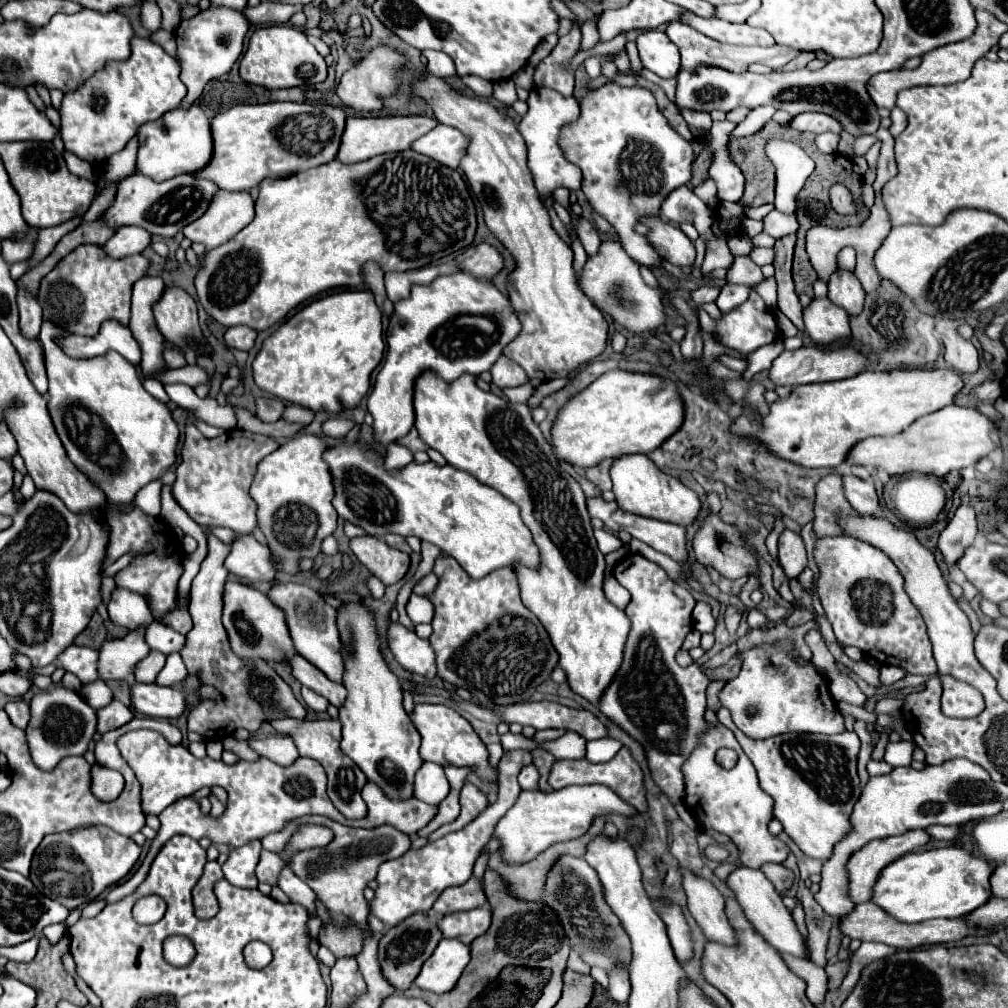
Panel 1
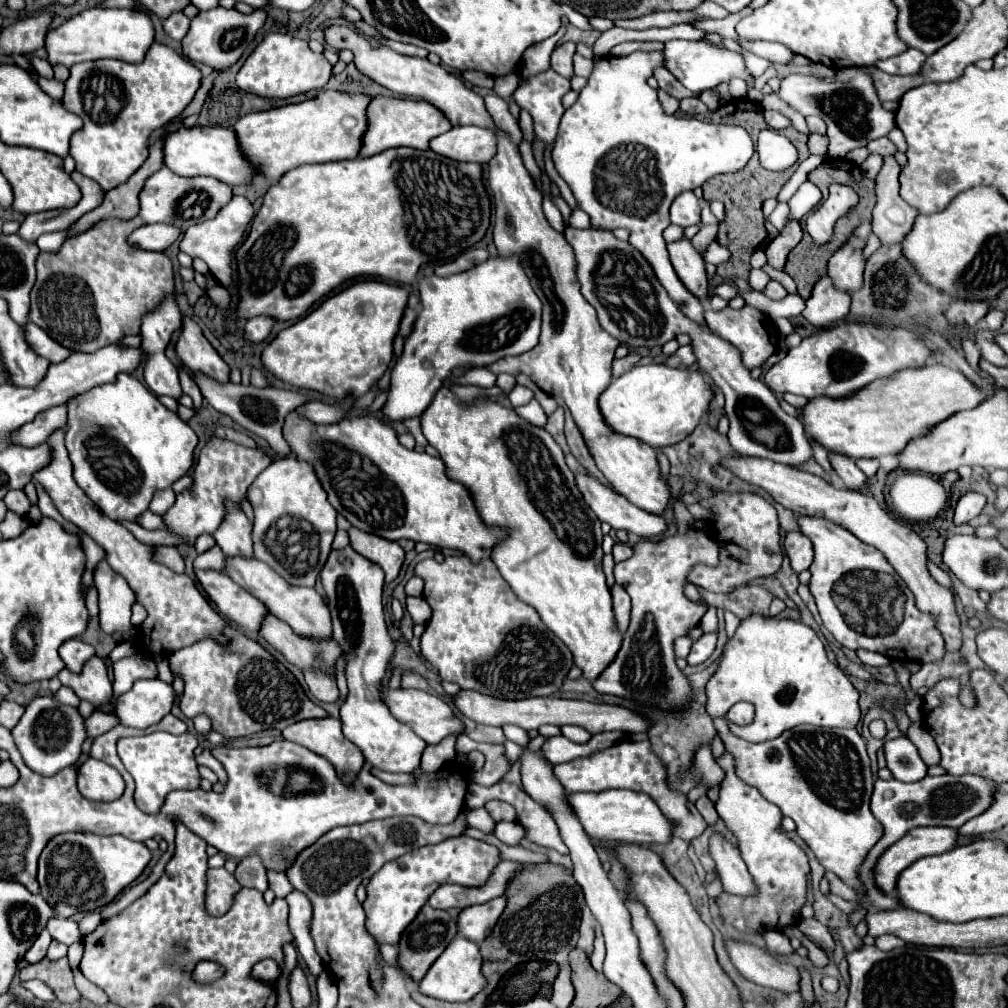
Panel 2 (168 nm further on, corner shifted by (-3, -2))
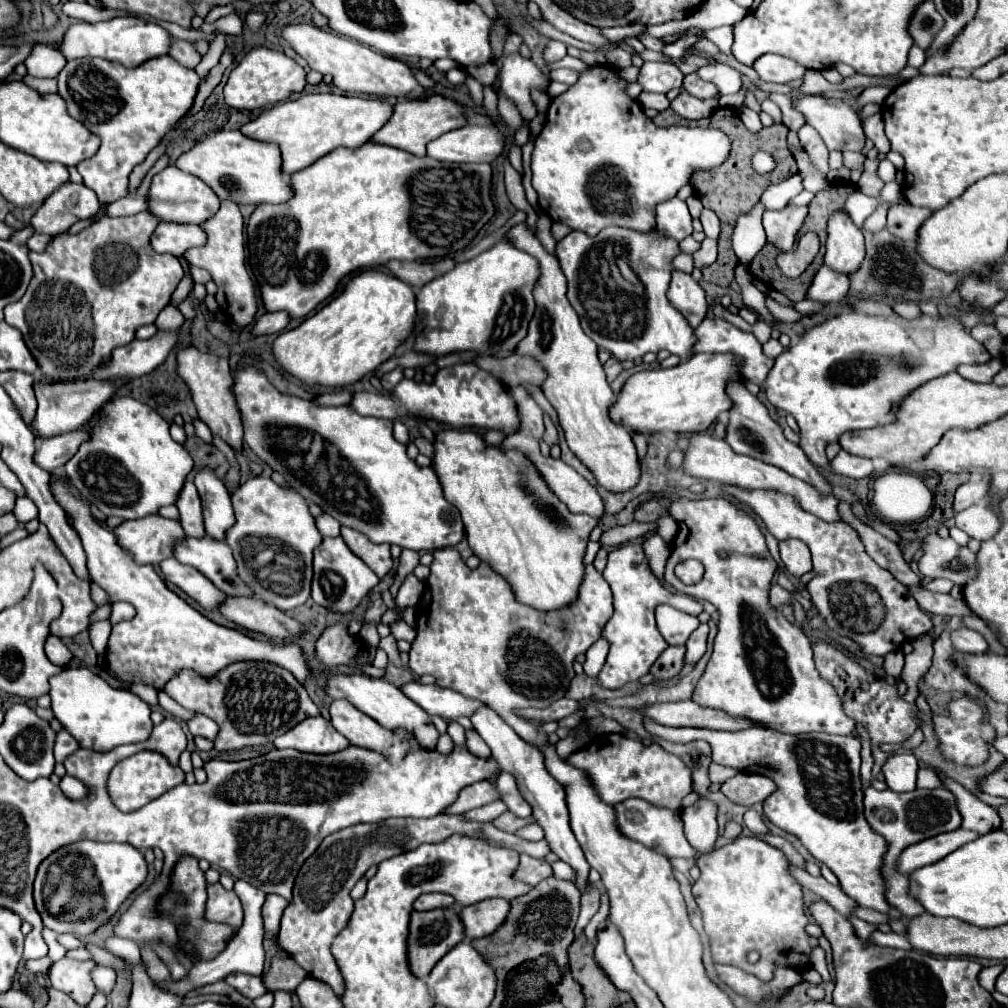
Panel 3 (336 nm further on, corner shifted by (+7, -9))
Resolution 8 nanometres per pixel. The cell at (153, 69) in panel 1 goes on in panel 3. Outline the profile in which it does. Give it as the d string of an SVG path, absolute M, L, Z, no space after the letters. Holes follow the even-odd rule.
M170 56L146 60L136 68L124 68L118 62L106 62L102 58L80 58L64 66L64 70L58 74L58 94L66 102L68 114L100 138L98 152L92 158L80 162L76 168L84 184L98 194L102 204L112 204L128 194L130 172L148 156L148 152L160 142L160 138L190 110L198 84L200 76L194 70L178 64Z

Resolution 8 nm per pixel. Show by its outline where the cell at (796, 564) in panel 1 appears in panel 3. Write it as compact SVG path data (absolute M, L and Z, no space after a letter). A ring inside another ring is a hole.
M798 540L780 542L780 558L782 558L786 570L796 578L812 570L810 550L804 542L798 542Z

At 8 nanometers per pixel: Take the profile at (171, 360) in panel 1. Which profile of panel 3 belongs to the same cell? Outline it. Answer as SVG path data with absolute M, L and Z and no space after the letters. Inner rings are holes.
M190 272L186 273L180 283L178 284L176 290L174 291L170 304L174 307L179 306L179 304L187 297L191 292L194 285L194 281Z

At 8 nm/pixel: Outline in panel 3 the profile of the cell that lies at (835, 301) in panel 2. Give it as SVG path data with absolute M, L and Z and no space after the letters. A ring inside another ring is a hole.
M822 266L812 280L808 298L814 302L820 302L822 306L832 306L832 304L842 302L842 298L846 298L848 288L850 288L848 276L838 274L834 270L830 270L828 266Z

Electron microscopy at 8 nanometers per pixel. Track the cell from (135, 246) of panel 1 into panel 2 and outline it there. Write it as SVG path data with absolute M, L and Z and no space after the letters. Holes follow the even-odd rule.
M158 223L158 225L144 225L140 229L136 229L128 241L140 249L152 249L152 251L164 251L168 249L176 239L180 239L184 231L174 227L174 225L166 225L166 223Z

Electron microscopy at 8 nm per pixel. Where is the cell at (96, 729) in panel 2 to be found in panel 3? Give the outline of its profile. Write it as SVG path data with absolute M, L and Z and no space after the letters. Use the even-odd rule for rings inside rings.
M62 730L56 734L56 744L54 744L54 758L56 762L64 762L74 750L78 750L78 742L74 736L70 736L70 732Z

